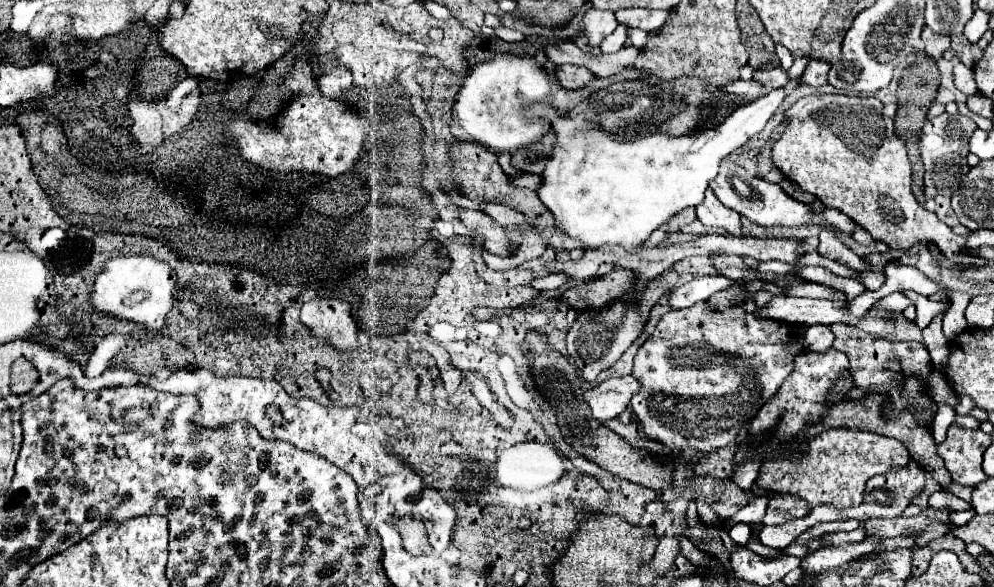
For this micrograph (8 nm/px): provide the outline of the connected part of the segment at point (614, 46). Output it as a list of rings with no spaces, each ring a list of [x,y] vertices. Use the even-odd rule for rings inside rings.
[[[620,24],[610,36],[606,36],[604,40],[602,40],[602,44],[598,46],[600,48],[600,52],[618,52],[622,46],[624,46],[624,42],[626,42],[626,34],[628,34],[628,30],[630,30],[630,26],[626,26],[626,24]]]

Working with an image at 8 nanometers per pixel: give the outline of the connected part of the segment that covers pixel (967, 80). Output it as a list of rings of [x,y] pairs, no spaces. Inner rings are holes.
[[[958,62],[954,66],[954,84],[956,84],[956,88],[962,94],[974,94],[974,92],[978,92],[976,82],[974,82],[974,76],[972,76],[972,70],[966,68],[962,62]]]

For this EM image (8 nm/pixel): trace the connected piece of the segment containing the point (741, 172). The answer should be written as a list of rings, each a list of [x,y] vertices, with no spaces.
[[[722,160],[720,172],[716,180],[710,182],[710,188],[718,196],[718,200],[722,200],[728,208],[736,210],[738,214],[750,218],[754,224],[760,224],[760,226],[830,226],[832,230],[838,230],[846,236],[854,234],[854,226],[856,226],[854,220],[842,214],[840,210],[824,208],[822,212],[814,212],[810,204],[802,204],[790,198],[778,184],[752,176],[742,166],[728,160]]]

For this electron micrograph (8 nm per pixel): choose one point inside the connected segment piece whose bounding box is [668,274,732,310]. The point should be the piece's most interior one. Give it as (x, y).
(699, 289)

